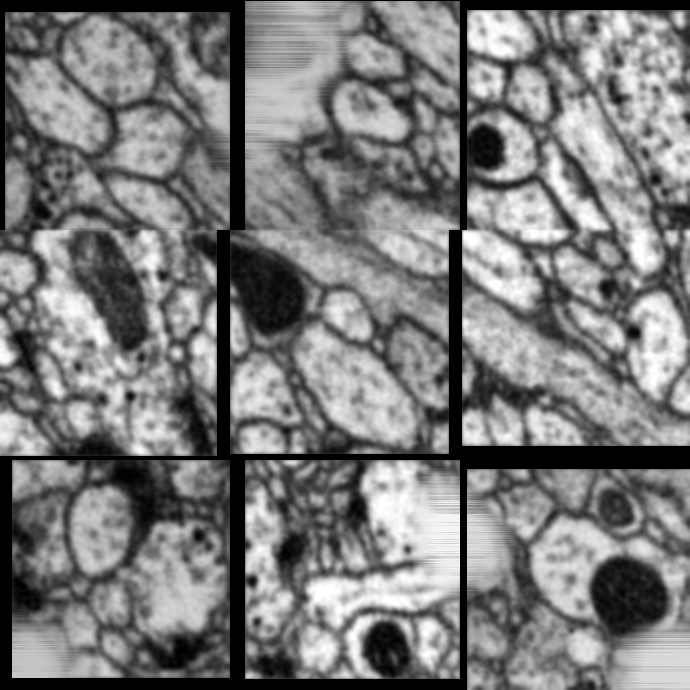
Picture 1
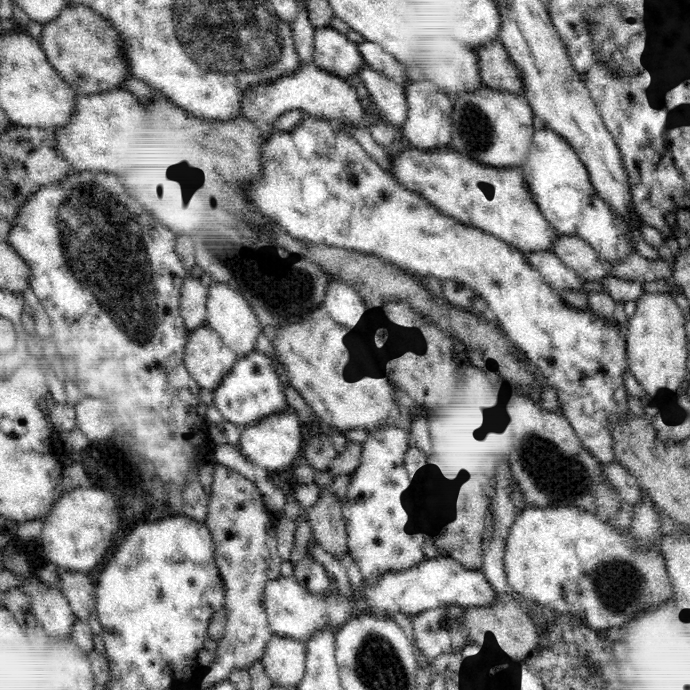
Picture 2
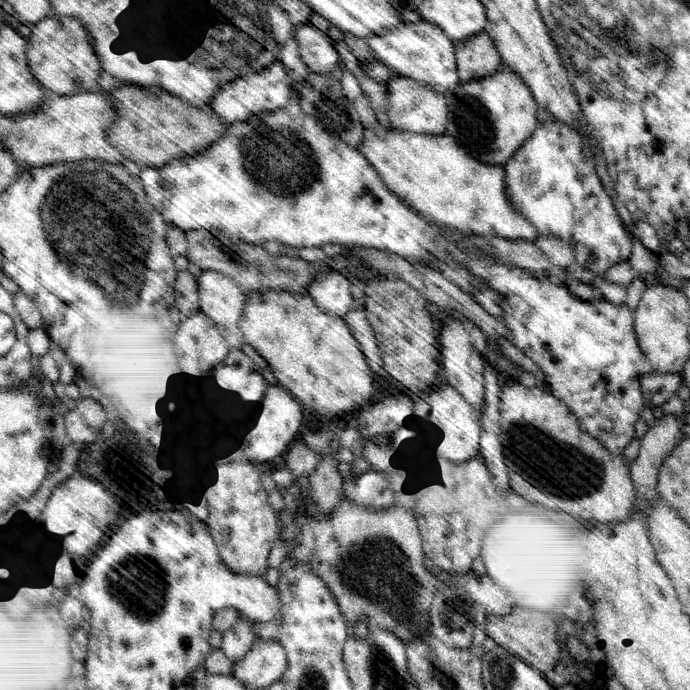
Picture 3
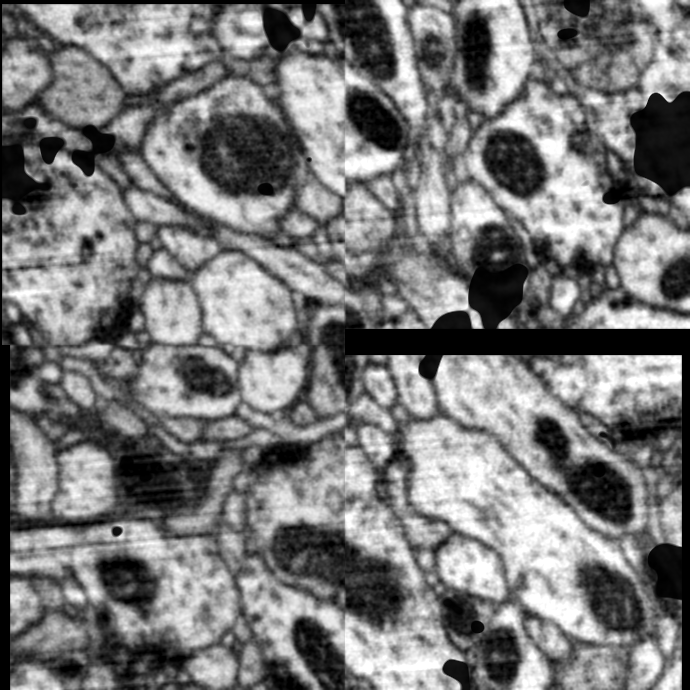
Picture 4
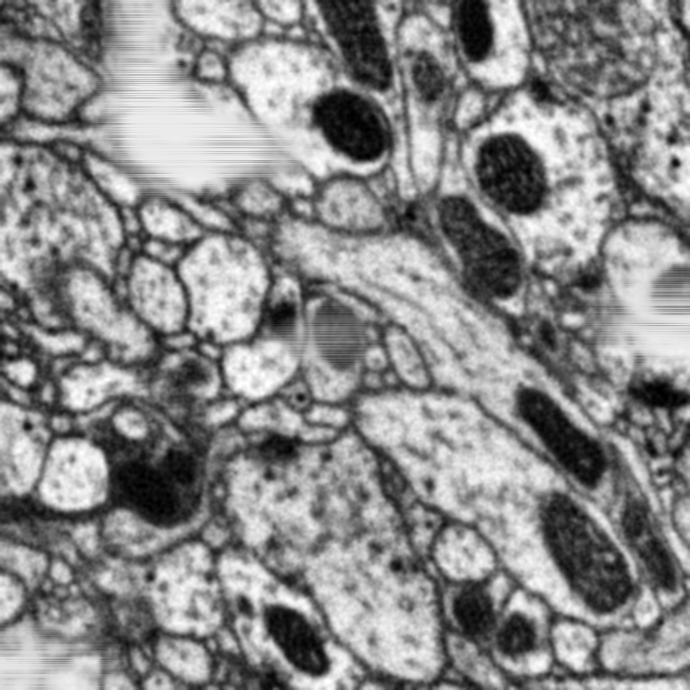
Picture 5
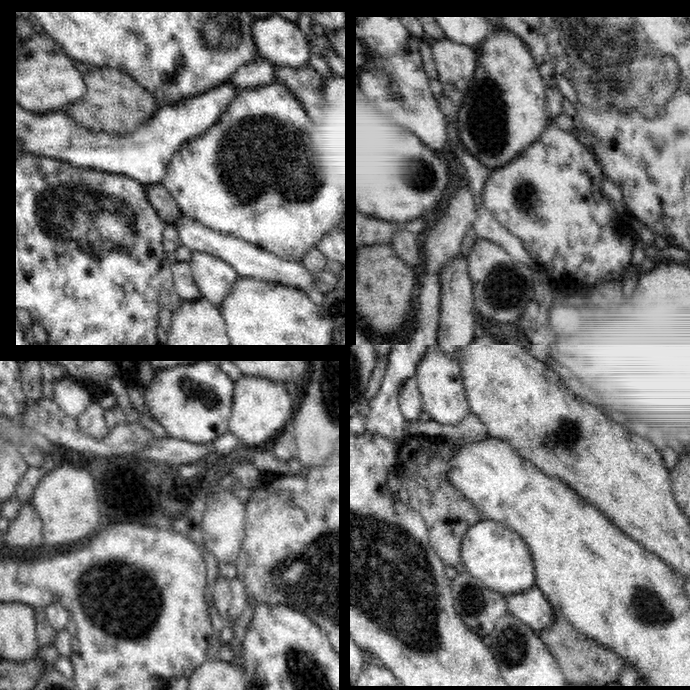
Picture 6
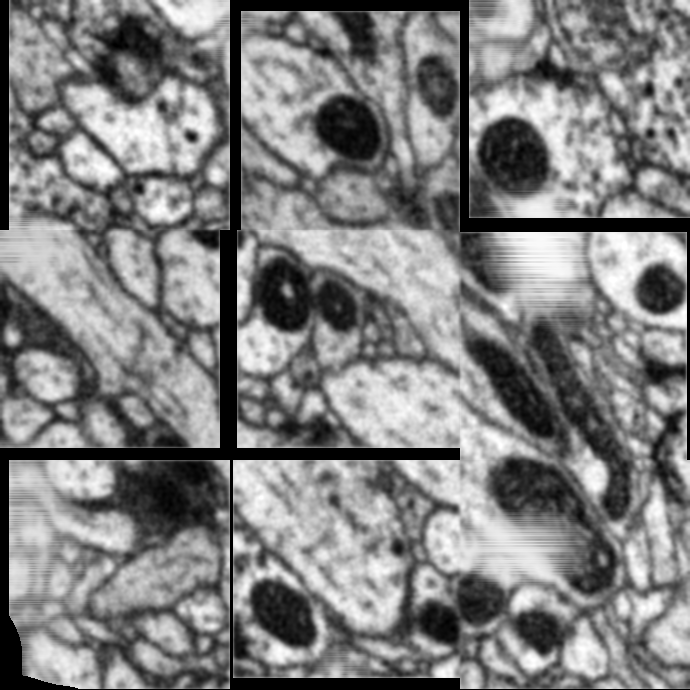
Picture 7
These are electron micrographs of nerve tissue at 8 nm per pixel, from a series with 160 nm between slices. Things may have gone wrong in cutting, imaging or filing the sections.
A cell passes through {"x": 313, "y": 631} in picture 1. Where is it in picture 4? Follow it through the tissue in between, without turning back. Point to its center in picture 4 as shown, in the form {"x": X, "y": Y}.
{"x": 216, "y": 669}

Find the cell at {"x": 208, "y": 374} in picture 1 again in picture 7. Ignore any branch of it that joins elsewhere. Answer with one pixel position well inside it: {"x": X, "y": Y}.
{"x": 132, "y": 257}

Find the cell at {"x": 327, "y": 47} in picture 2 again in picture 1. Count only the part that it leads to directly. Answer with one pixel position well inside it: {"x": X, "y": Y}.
{"x": 370, "y": 59}

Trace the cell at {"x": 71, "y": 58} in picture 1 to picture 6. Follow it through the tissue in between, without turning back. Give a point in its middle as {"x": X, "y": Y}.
{"x": 44, "y": 79}

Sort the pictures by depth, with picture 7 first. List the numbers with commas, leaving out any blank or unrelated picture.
7, 5, 4, 6, 3, 2, 1

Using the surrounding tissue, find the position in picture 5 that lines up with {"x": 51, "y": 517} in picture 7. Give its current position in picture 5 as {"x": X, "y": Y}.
{"x": 42, "y": 519}

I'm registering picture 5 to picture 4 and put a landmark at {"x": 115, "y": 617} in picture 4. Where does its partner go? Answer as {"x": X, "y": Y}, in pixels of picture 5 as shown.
{"x": 105, "y": 617}

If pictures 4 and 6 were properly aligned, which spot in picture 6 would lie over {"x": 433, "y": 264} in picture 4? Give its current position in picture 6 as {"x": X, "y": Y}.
{"x": 444, "y": 296}

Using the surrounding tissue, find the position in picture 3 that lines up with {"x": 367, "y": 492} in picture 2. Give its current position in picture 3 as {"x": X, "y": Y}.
{"x": 367, "y": 492}

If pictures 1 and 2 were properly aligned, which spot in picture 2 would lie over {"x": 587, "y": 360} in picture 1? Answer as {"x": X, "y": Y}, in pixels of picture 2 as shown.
{"x": 585, "y": 375}

